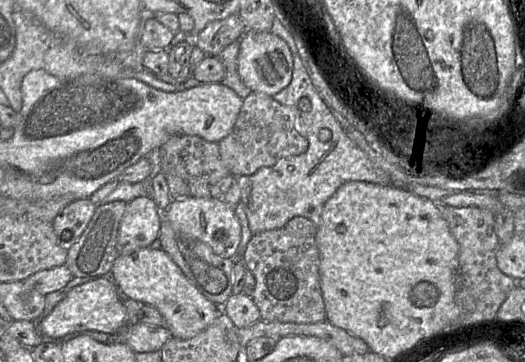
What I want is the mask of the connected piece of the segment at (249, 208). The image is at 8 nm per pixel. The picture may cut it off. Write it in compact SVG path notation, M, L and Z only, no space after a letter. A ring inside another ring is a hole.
M277 18L273 19L270 32L285 41L293 57L291 82L272 97L291 108L294 115L294 127L301 136L308 140L308 148L300 155L284 157L273 166L262 167L252 175L236 176L241 191L241 200L234 206L234 212L241 226L241 241L236 255L231 258L234 263L242 261L247 244L254 234L282 228L293 217L306 217L318 228L325 202L344 183L363 181L388 185L388 176L377 170L365 153L344 133L317 93L301 61L291 33ZM303 97L311 101L309 112L302 112L298 108L298 102ZM324 128L331 131L331 138L322 142L319 139L319 132Z

